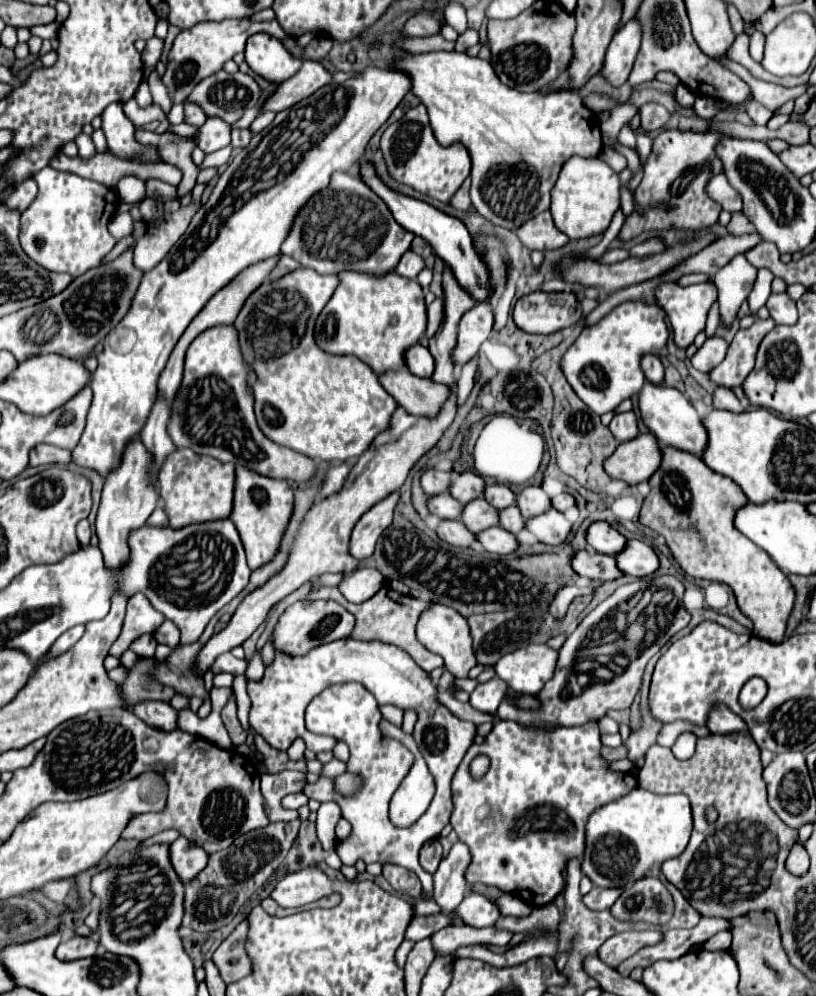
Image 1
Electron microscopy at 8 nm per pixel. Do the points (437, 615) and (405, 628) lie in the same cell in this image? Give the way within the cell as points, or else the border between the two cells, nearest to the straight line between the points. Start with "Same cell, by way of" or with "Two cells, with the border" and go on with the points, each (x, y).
Two cells, with the border (434, 602), (431, 608), (422, 612), (416, 626), (416, 636), (429, 651), (443, 658), (444, 666)

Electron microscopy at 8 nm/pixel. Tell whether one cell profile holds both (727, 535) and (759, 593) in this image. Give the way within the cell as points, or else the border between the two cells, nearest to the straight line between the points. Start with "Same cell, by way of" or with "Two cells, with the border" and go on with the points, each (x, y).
Same cell, by way of (738, 570)

